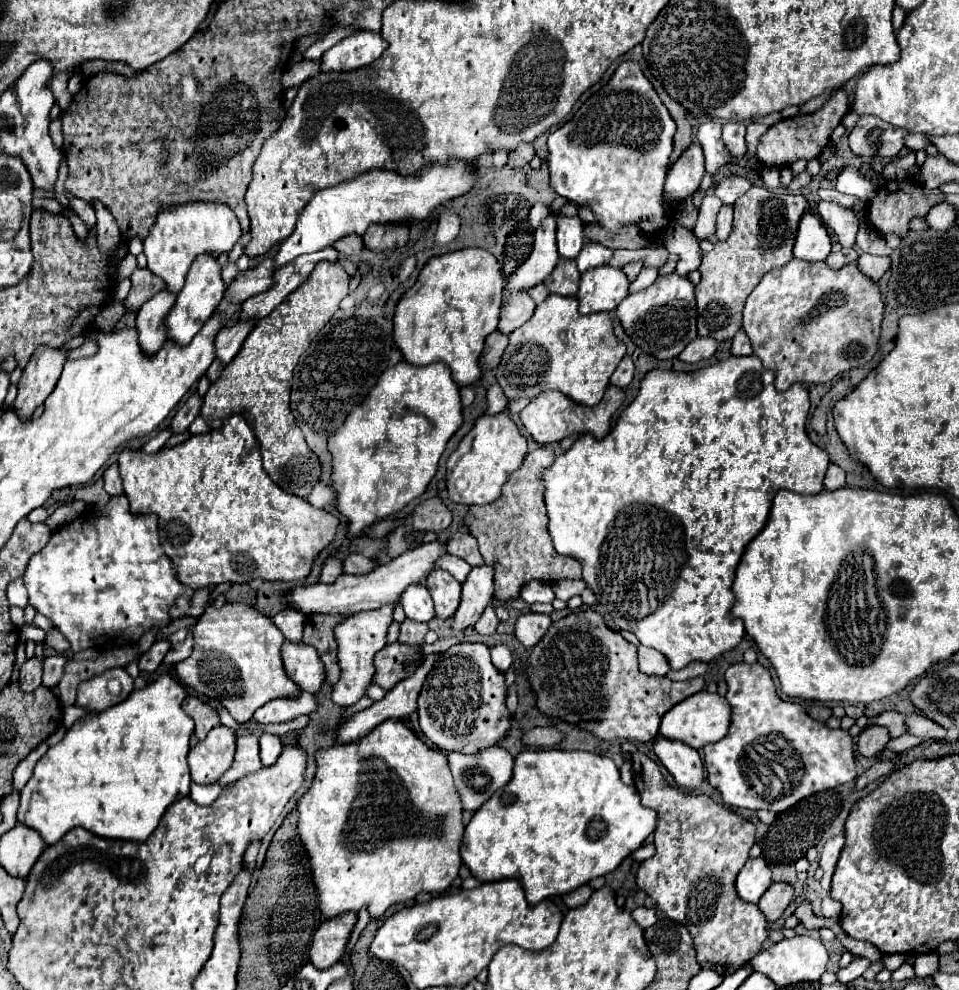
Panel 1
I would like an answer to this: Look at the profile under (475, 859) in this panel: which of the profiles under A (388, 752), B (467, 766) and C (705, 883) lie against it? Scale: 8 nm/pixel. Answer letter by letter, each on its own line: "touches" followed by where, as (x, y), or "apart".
A: touches (461, 845)
B: touches (501, 787)
C: touches (647, 806)

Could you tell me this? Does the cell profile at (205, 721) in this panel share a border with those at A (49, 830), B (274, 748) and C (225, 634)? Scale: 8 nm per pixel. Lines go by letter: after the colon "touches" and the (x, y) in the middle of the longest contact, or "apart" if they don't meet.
A: touches (187, 713)
B: apart
C: touches (202, 697)

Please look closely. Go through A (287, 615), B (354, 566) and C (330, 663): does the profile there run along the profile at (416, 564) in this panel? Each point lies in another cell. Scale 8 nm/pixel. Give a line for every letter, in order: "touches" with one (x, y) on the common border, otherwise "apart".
A: touches (296, 610)
B: touches (358, 573)
C: touches (327, 613)

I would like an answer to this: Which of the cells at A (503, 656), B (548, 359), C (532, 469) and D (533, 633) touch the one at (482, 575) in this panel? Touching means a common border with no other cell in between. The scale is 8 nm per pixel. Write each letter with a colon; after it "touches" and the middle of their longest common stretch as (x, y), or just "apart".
A: apart
B: apart
C: touches (493, 576)
D: apart

